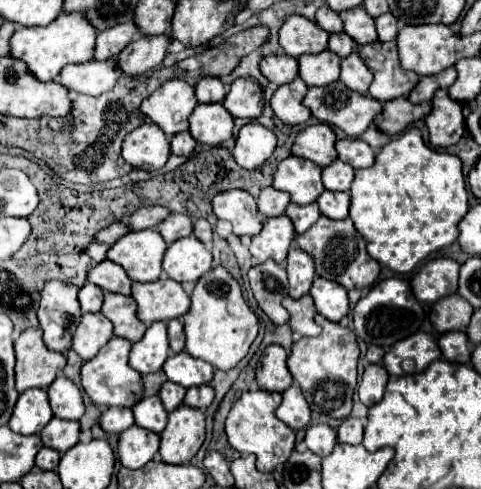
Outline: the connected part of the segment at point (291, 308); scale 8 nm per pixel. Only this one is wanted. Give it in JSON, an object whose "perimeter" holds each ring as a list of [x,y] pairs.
{"perimeter":[[[308,294],[298,298],[298,300],[286,296],[282,300],[282,306],[290,312],[288,326],[292,328],[292,332],[298,332],[302,336],[318,336],[322,332],[322,328],[314,324],[316,308],[314,308],[314,302],[312,302],[312,298]]]}

